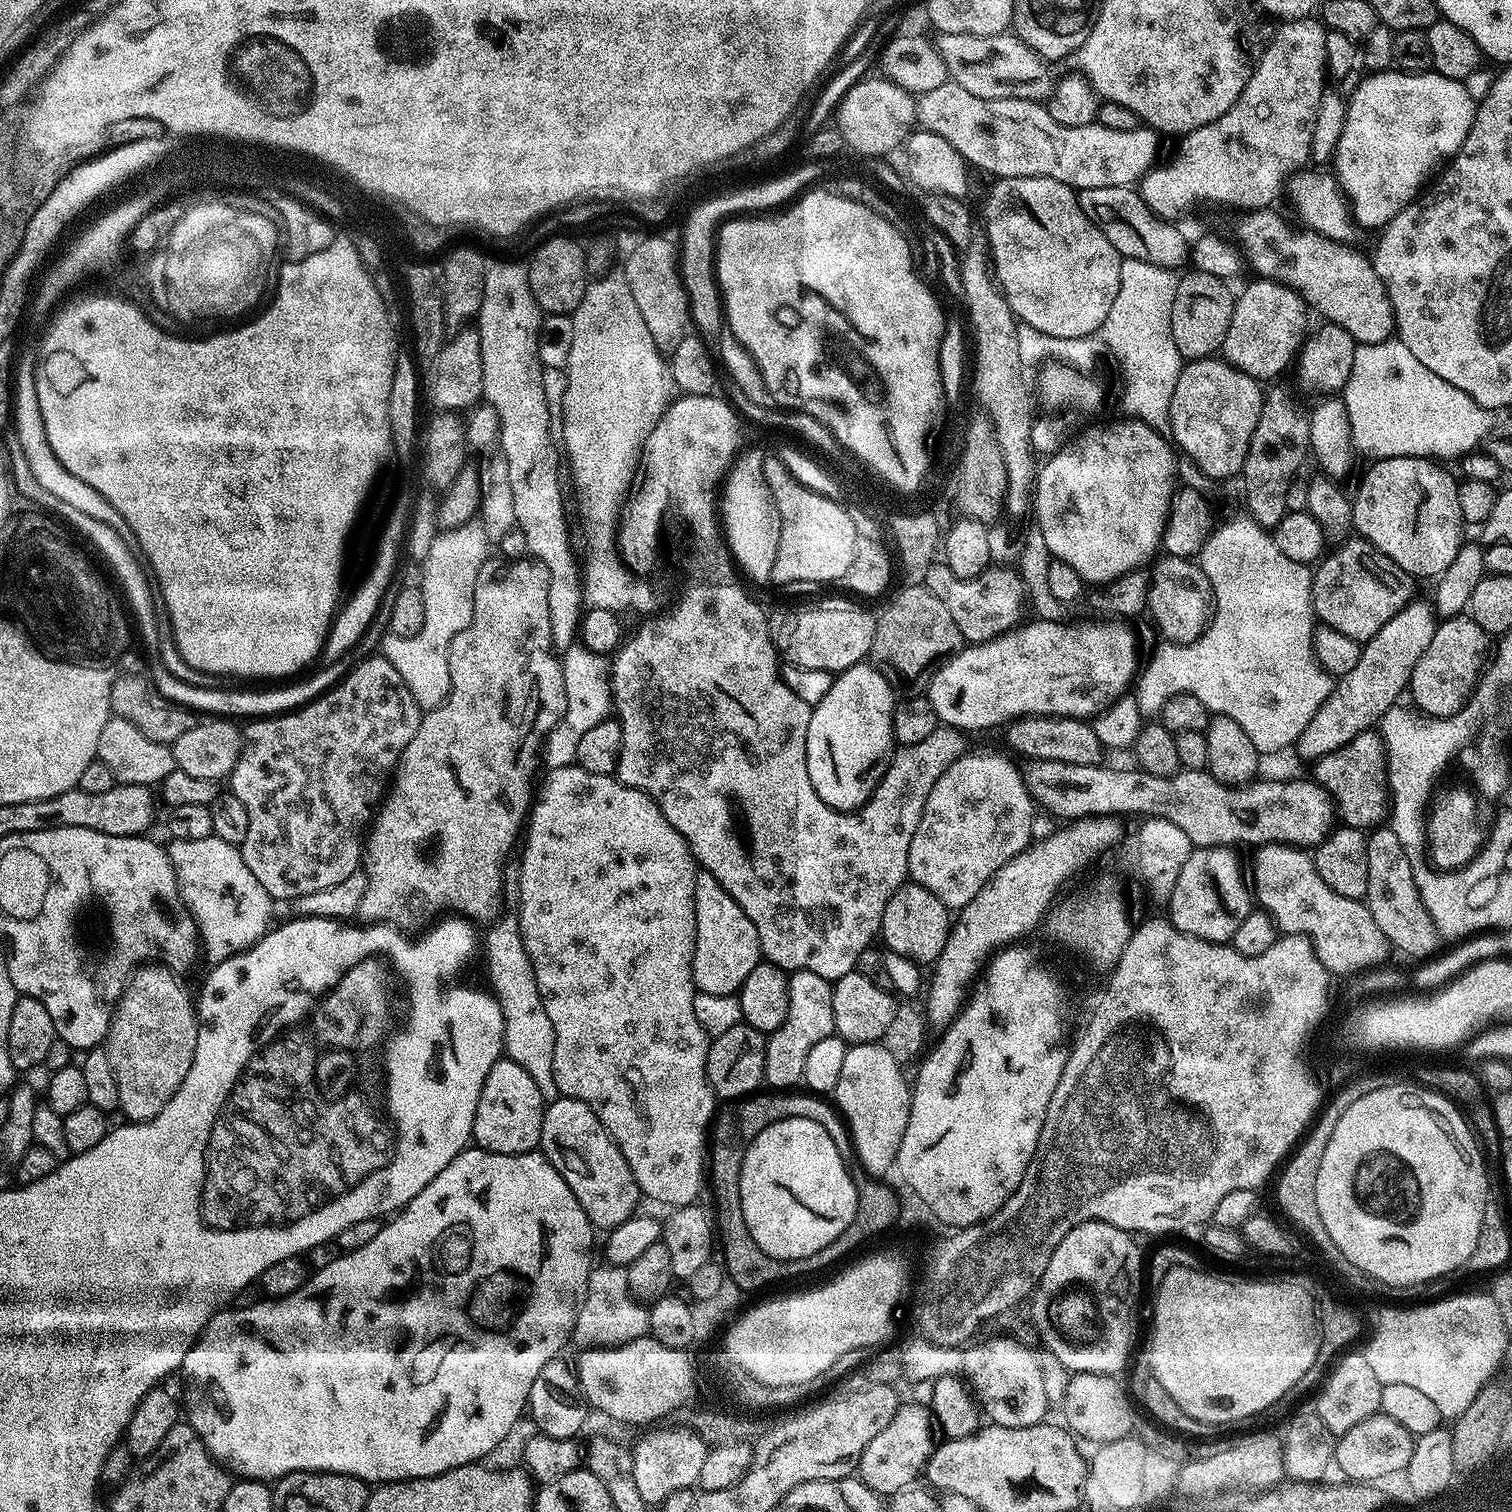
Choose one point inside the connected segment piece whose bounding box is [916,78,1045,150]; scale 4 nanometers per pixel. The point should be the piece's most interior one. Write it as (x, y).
(950, 111)

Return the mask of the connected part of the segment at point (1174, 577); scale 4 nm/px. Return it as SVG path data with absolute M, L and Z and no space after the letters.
M1161 555L1151 568L1147 615L1152 615L1152 620L1160 627L1160 632L1164 635L1161 637L1165 641L1173 644L1194 642L1207 628L1214 607L1212 587L1206 574L1199 563L1193 562L1186 556Z

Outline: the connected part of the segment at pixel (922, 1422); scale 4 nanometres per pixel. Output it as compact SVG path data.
M901 1403L890 1423L870 1441L866 1450L862 1450L858 1461L858 1479L884 1498L907 1489L932 1456L932 1428L934 1432L934 1417L925 1405L923 1408L920 1404Z

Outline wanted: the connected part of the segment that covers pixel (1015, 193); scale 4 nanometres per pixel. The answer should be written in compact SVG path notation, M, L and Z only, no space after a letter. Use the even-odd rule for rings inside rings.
M1002 176L991 183L984 196L990 271L1012 315L1019 323L1054 338L1095 337L1118 294L1118 282L1122 282L1122 258L1118 250L1110 246L1106 234L1082 214L1077 189L1066 186L1066 182L1058 182L1058 178L1045 176Z

